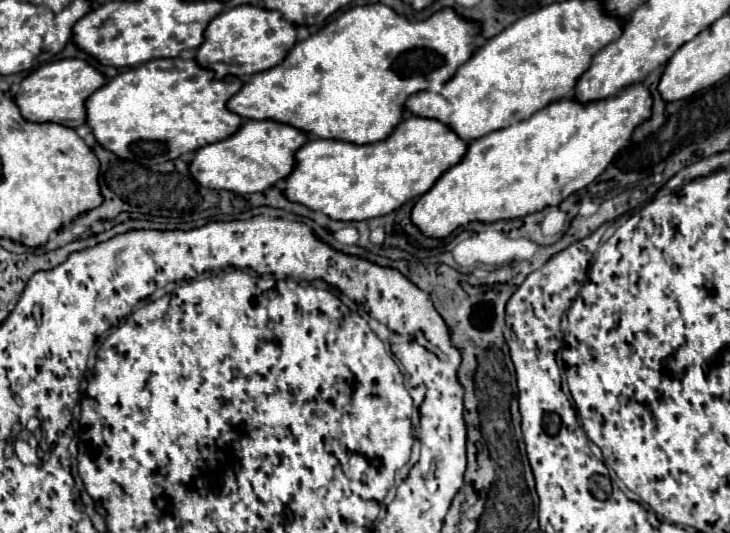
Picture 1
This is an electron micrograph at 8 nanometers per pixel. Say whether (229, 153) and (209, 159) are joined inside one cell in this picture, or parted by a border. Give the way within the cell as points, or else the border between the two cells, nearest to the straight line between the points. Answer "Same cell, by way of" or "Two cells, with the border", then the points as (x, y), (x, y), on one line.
Same cell, by way of (221, 163)

